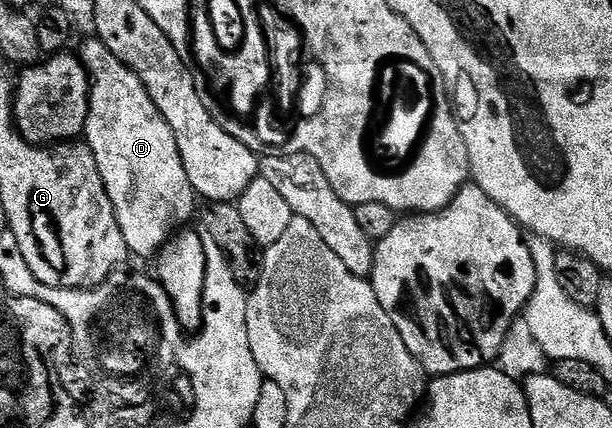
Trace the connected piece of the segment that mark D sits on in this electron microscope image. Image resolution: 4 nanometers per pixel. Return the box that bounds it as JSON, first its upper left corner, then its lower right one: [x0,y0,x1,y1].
[78,38,198,258]

